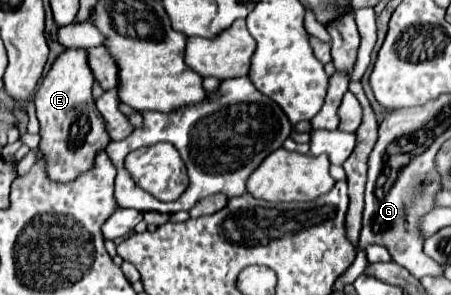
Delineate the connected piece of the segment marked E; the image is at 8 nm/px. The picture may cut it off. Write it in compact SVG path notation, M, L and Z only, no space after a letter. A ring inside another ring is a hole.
M64 50L36 90L34 104L40 122L38 152L46 158L46 172L54 182L72 182L92 170L96 154L106 146L104 122L92 100L92 84L94 76L86 62L86 50Z

